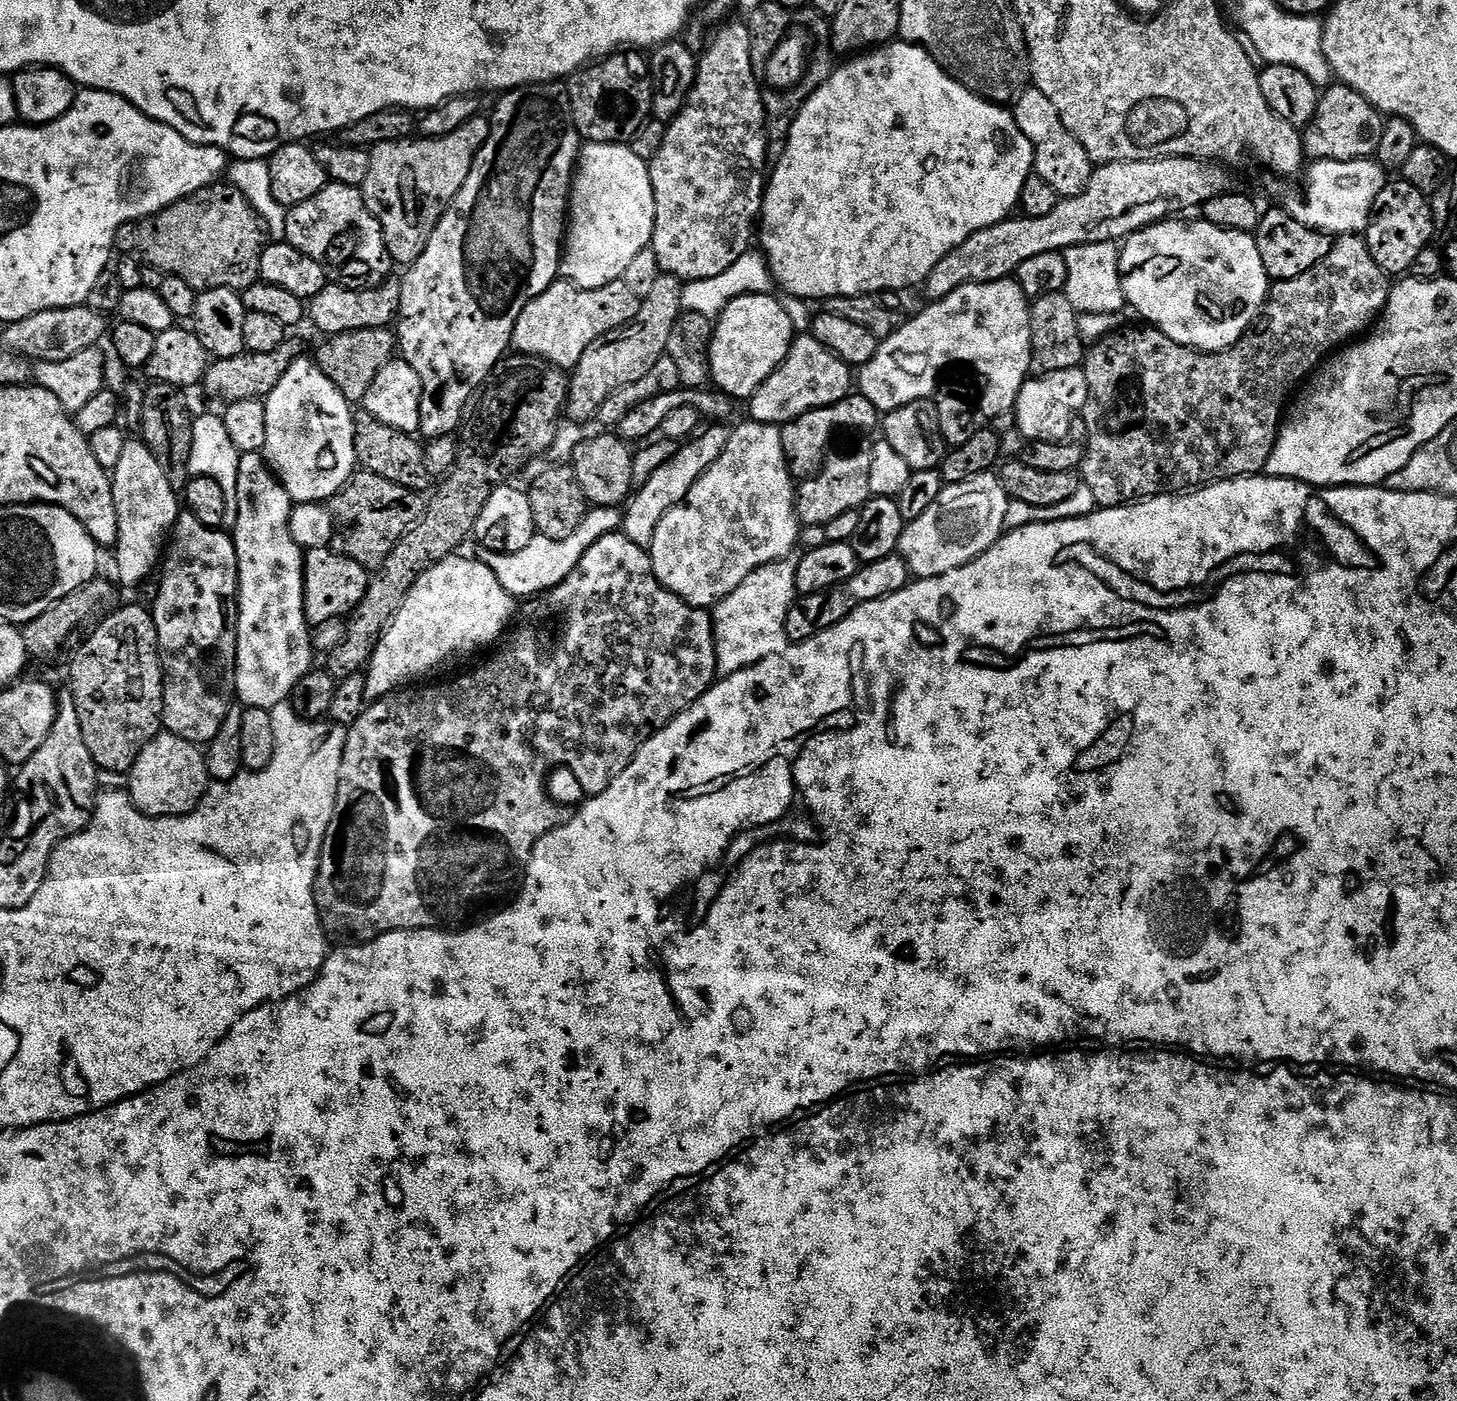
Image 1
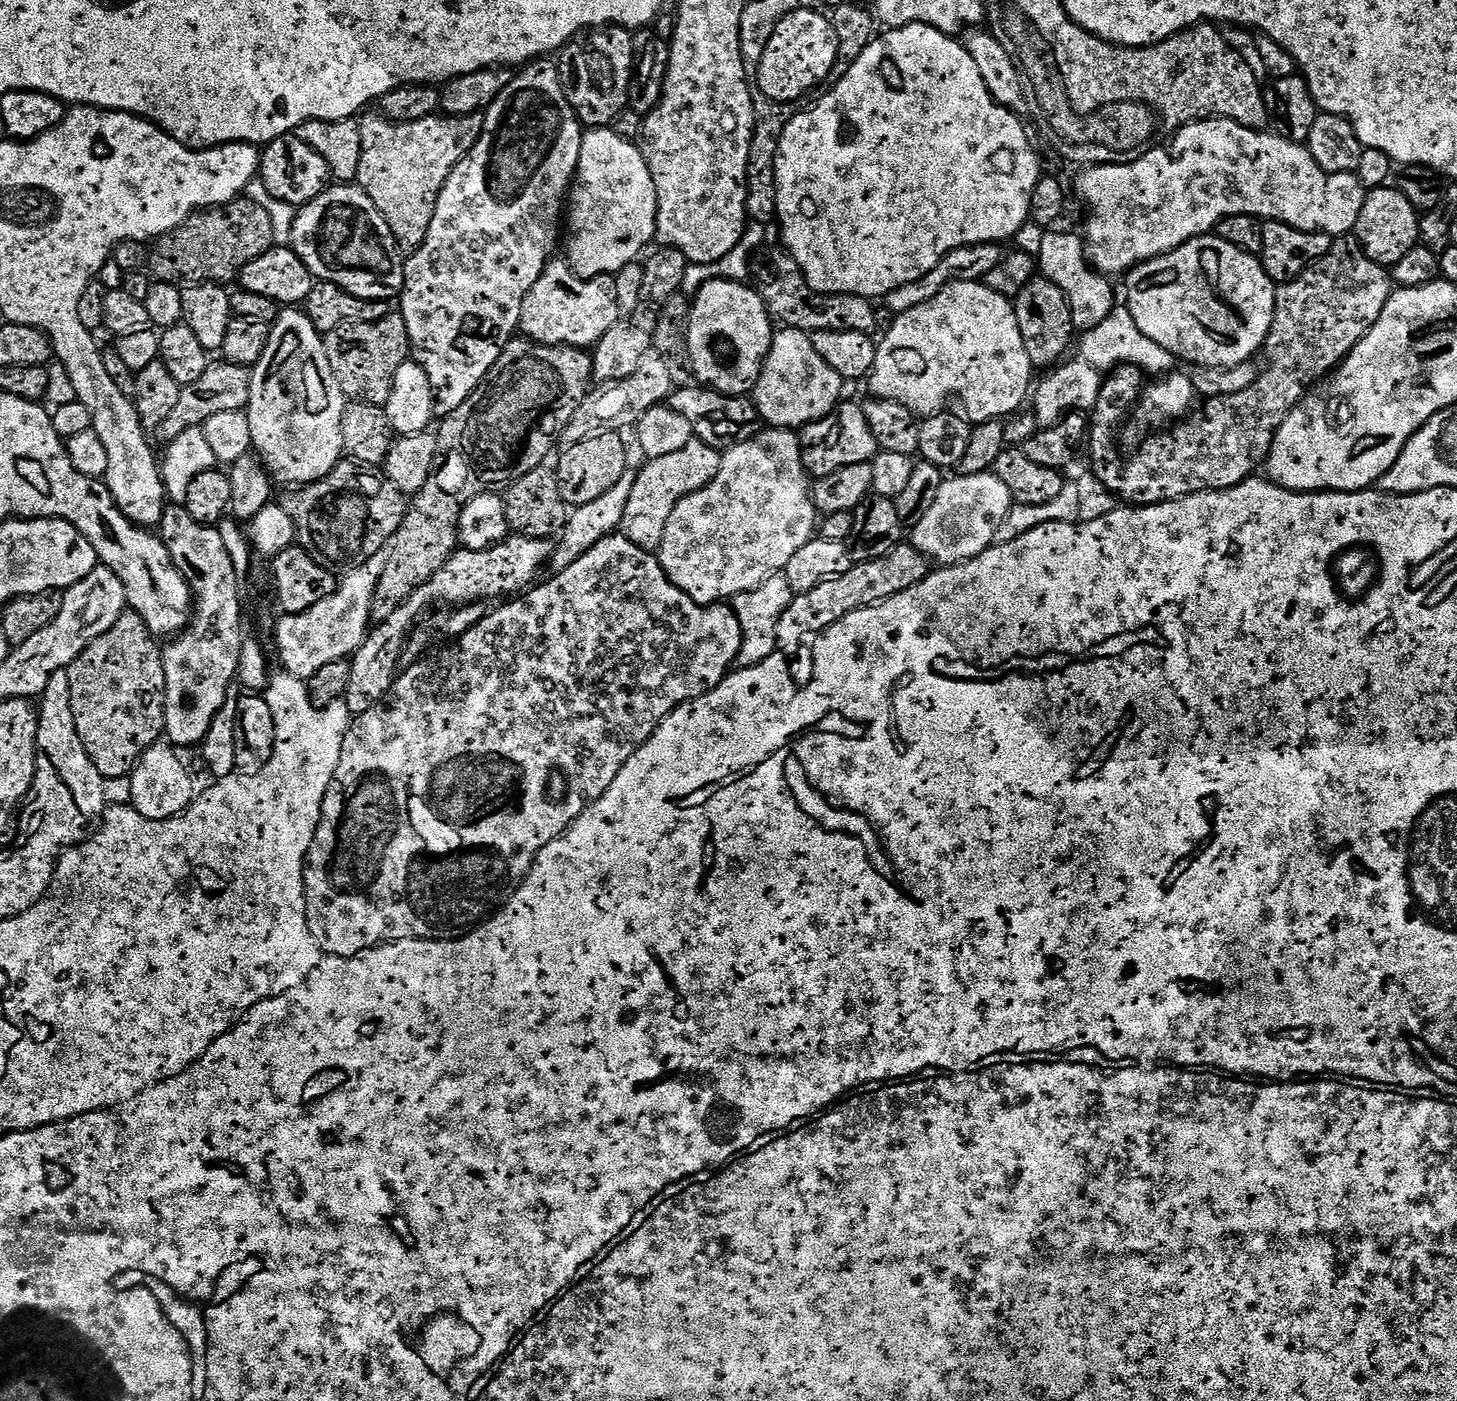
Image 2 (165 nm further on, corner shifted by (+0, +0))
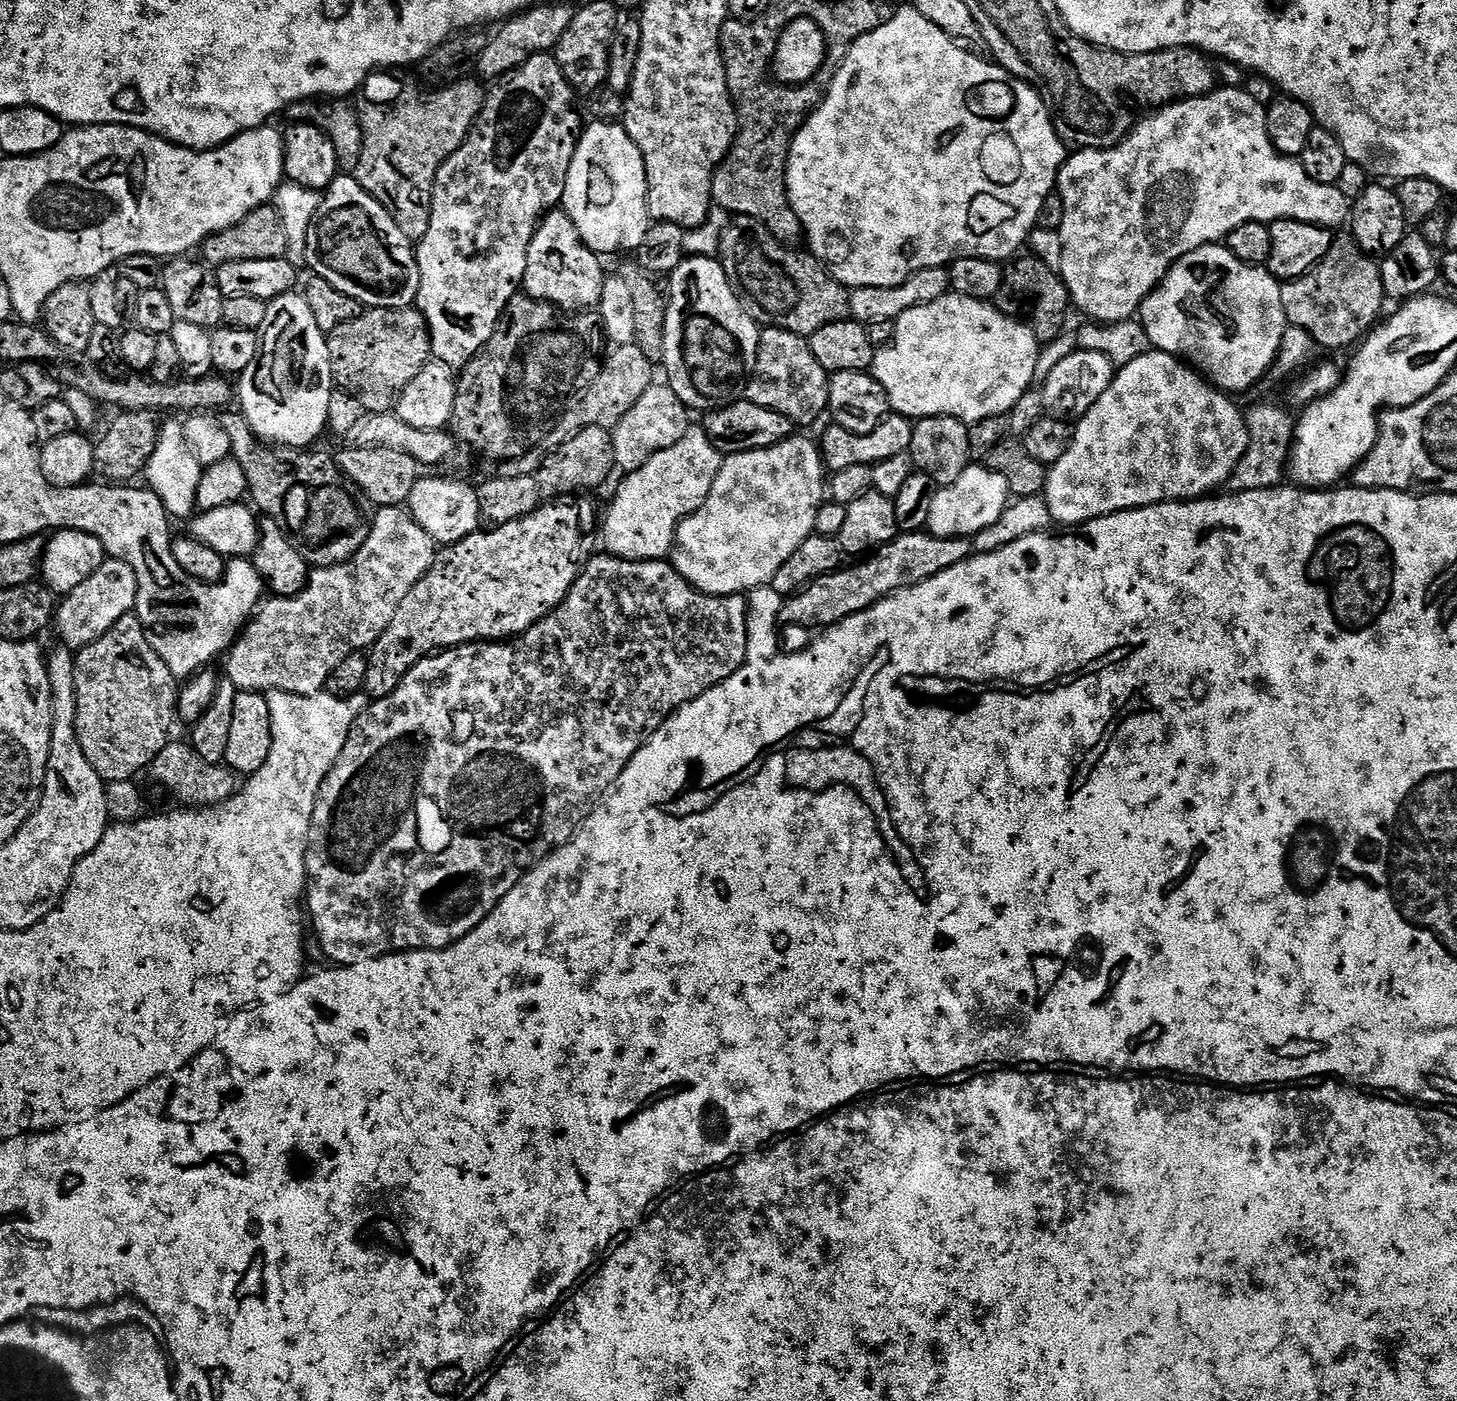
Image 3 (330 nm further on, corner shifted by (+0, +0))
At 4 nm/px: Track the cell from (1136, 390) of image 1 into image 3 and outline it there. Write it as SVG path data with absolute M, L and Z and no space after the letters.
M1348 234L1337 235L1324 260L1314 265L1308 273L1281 283L1280 293L1289 325L1308 331L1314 344L1321 349L1351 349L1372 331L1381 319L1380 311L1386 305L1380 264L1367 256Z

